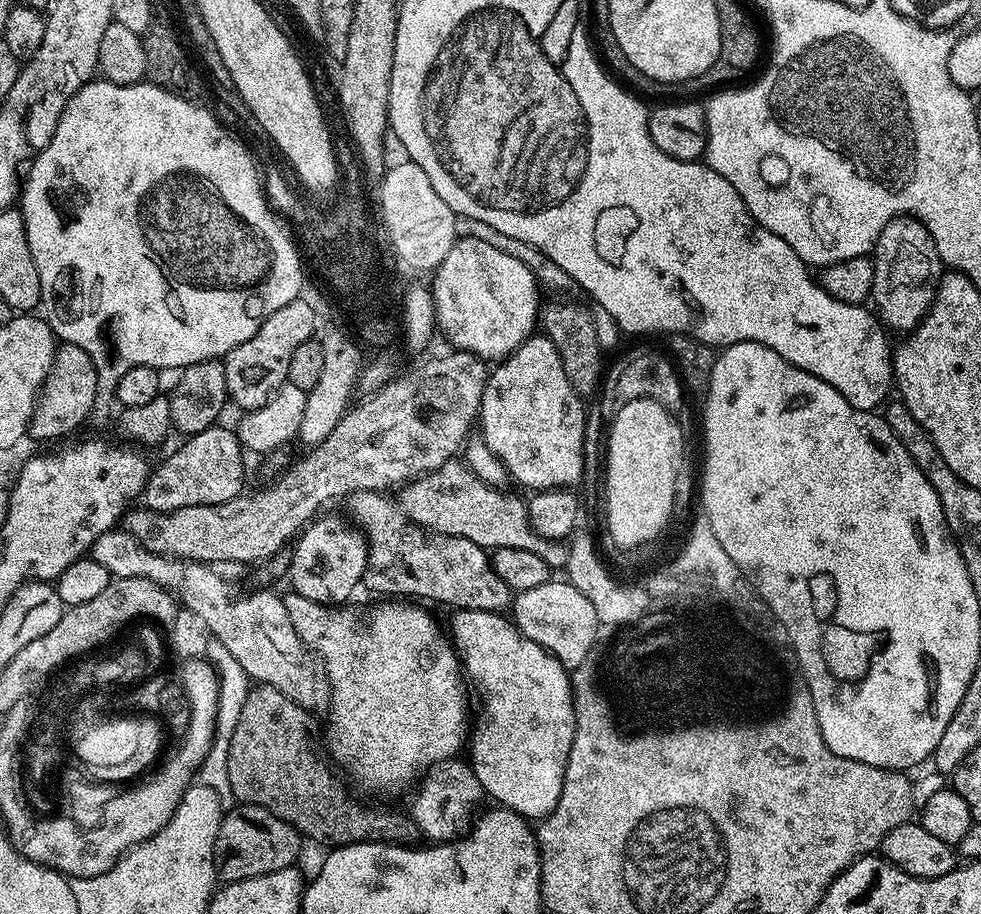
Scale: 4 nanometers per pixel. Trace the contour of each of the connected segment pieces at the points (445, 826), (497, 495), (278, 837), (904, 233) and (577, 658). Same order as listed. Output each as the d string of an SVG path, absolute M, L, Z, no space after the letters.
M460 758L438 762L423 773L419 784L420 793L412 800L410 815L421 833L432 842L455 840L465 835L478 815L479 804L486 800L484 787L478 782L471 764Z
M450 459L437 471L417 476L399 489L398 503L409 520L430 532L470 538L470 542L485 550L502 547L530 550L552 570L563 569L567 565L568 544L547 540L534 532L528 521L528 506L523 499L519 500L512 492L504 492L508 490L503 487L482 482L482 478L468 469L467 463L460 461L459 464L458 461Z
M240 804L233 807L231 811L223 817L214 846L215 875L221 881L231 882L265 876L271 872L291 868L297 863L302 837L294 826L270 814L270 810L253 804Z
M895 216L886 230L882 230L871 261L874 266L874 286L870 300L876 303L875 311L879 319L883 323L885 320L899 334L915 332L930 310L946 272L930 230L926 230L921 220L911 216Z
M551 578L544 585L517 591L510 605L510 616L523 636L538 642L538 646L561 660L565 668L575 670L597 642L598 619L593 603L572 584L560 580Z

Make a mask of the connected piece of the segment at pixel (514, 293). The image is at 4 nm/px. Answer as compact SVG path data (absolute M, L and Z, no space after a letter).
M468 234L465 240L457 239L432 278L436 323L439 331L448 335L453 349L473 352L485 362L499 362L533 335L541 314L541 289L536 275L518 258L510 258L510 254L502 254L502 250Z

